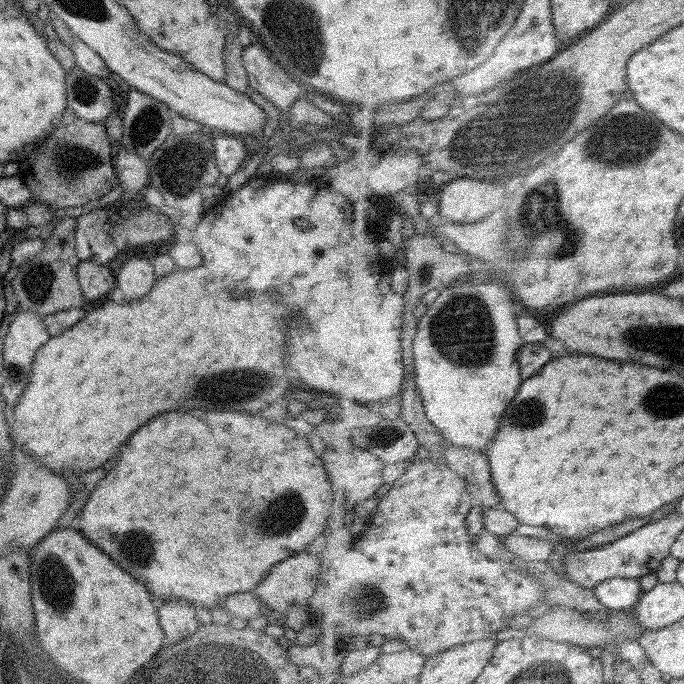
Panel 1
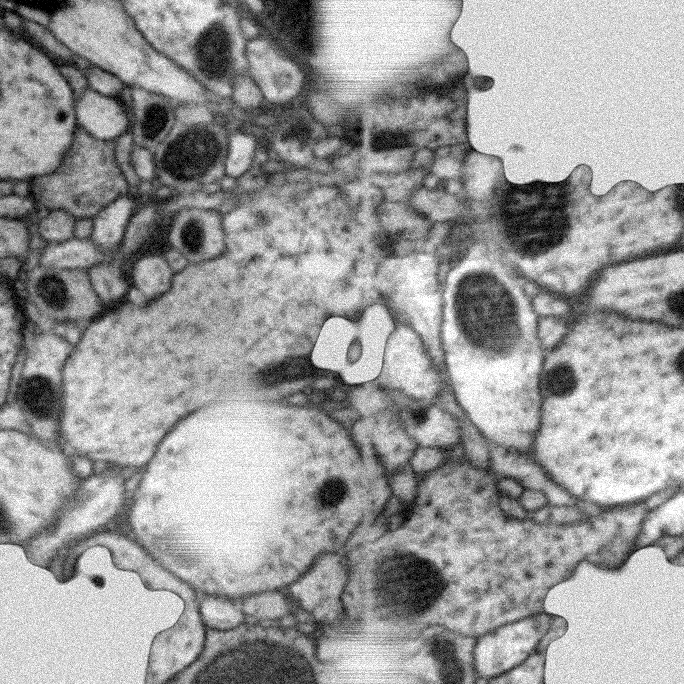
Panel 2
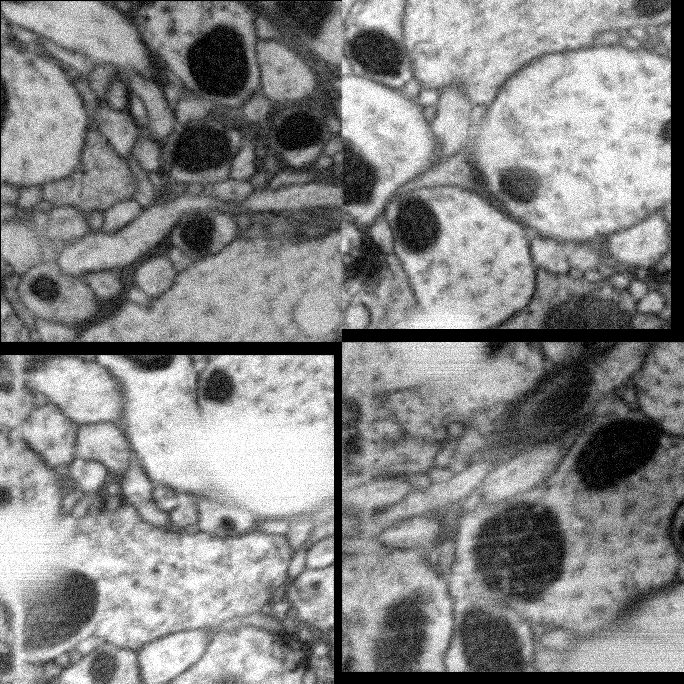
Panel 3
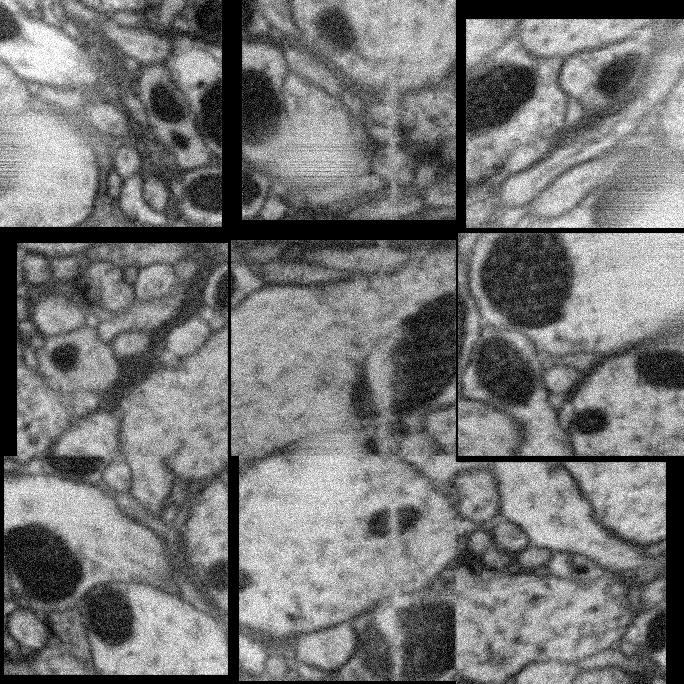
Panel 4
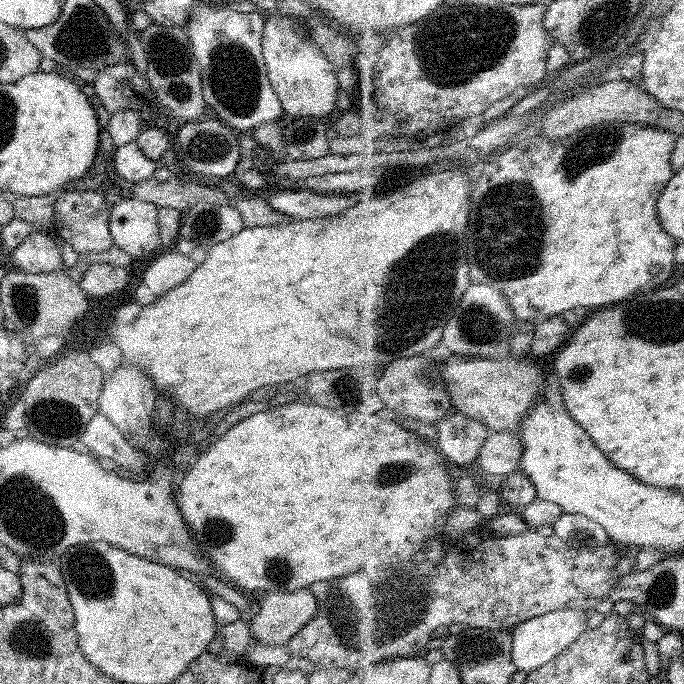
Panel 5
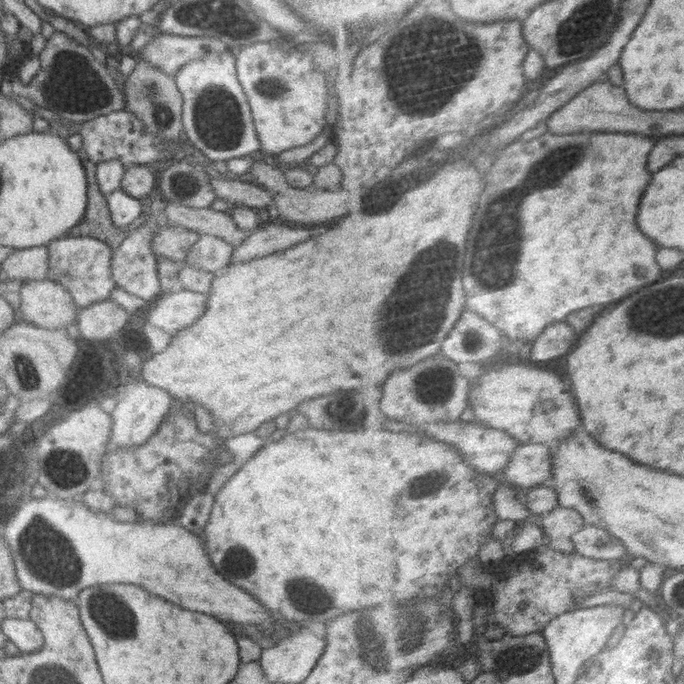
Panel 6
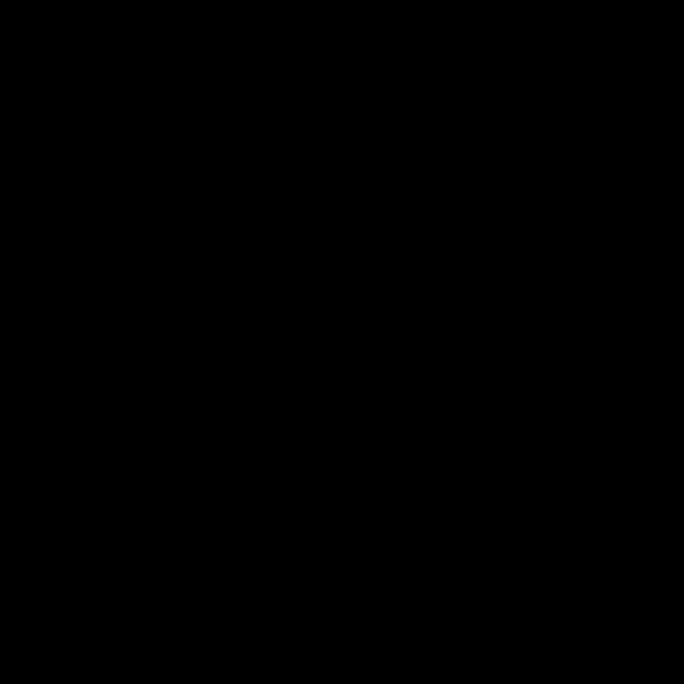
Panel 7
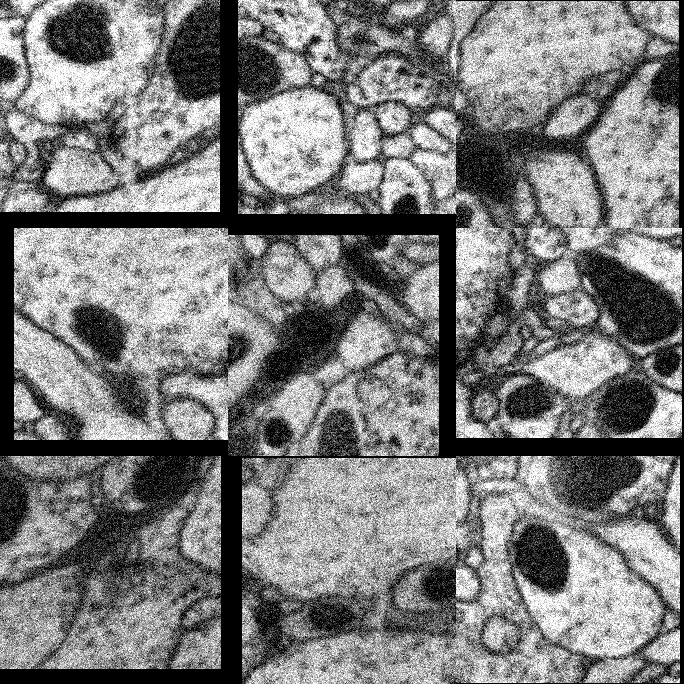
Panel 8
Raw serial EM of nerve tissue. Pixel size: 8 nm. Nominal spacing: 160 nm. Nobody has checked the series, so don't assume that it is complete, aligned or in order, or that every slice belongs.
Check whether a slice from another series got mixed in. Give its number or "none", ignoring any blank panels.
none

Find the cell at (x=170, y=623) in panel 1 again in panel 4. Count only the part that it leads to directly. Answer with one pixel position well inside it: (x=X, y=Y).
(x=251, y=656)

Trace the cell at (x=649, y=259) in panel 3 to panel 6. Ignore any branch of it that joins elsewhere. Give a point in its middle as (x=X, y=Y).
(x=290, y=663)

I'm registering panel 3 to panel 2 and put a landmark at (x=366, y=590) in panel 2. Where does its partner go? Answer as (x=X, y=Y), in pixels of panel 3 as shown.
(x=16, y=602)

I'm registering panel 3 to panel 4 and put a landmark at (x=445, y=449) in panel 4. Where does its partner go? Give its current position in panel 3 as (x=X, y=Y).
(x=78, y=405)

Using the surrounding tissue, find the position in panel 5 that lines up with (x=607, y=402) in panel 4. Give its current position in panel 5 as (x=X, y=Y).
(x=591, y=354)

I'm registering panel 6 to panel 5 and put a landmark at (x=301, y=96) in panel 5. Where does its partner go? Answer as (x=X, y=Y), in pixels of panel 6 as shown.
(x=281, y=123)

